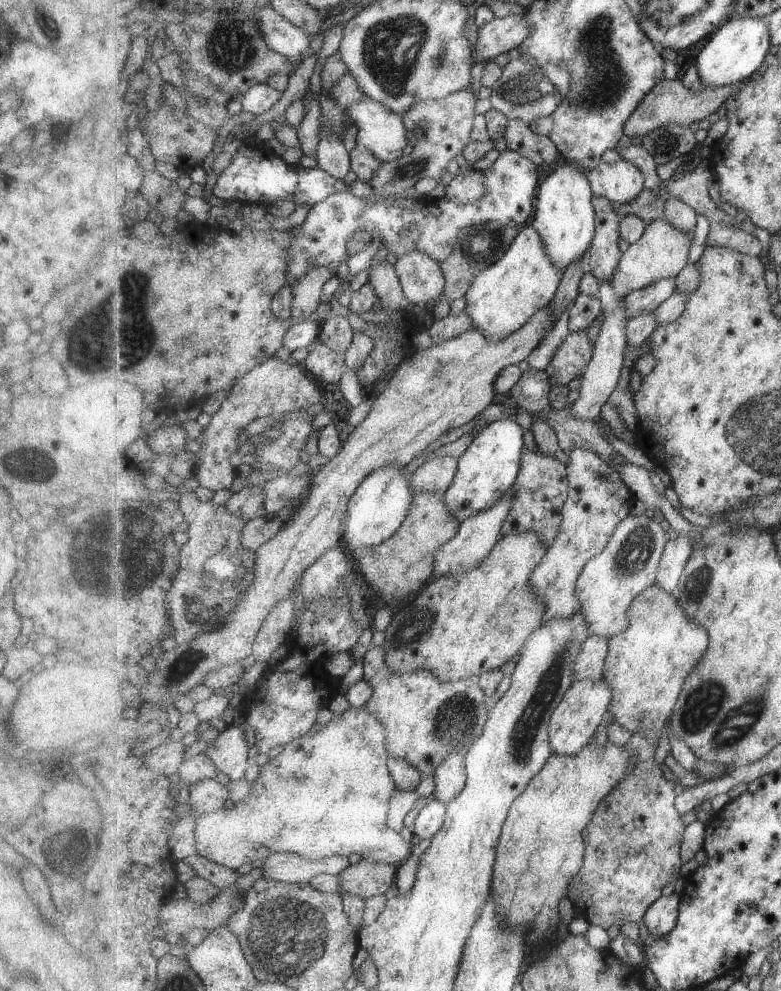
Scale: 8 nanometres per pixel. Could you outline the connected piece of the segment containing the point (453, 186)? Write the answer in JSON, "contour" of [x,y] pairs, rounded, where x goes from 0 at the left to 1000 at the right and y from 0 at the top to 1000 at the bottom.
{"contour":[[[593,170],[571,189],[570,198],[598,207],[618,200],[622,192],[617,173]]]}

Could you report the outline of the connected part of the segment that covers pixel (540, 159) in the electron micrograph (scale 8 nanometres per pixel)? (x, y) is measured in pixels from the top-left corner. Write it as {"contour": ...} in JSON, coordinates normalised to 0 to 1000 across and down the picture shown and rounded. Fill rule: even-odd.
{"contour":[[[654,120],[647,132],[650,151],[677,159],[688,168],[700,168],[718,158],[708,140],[689,136],[676,123]]]}

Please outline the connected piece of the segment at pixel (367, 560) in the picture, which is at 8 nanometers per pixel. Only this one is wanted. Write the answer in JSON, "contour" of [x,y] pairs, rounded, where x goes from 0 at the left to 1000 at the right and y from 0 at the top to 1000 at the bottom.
{"contour":[[[536,497],[530,501],[525,511],[522,522],[513,529],[498,545],[489,547],[485,551],[462,552],[451,559],[451,564],[456,575],[465,575],[467,585],[488,601],[493,607],[521,607],[533,601],[556,583],[558,571],[558,557],[571,547],[585,541],[589,534],[589,527],[575,515],[574,509],[569,504],[570,497]]]}

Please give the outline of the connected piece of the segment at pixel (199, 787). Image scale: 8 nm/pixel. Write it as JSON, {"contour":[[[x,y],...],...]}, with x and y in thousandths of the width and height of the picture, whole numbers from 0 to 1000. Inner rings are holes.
{"contour":[[[262,786],[243,794],[242,810],[252,821],[273,819],[294,811],[291,795],[278,787]]]}

